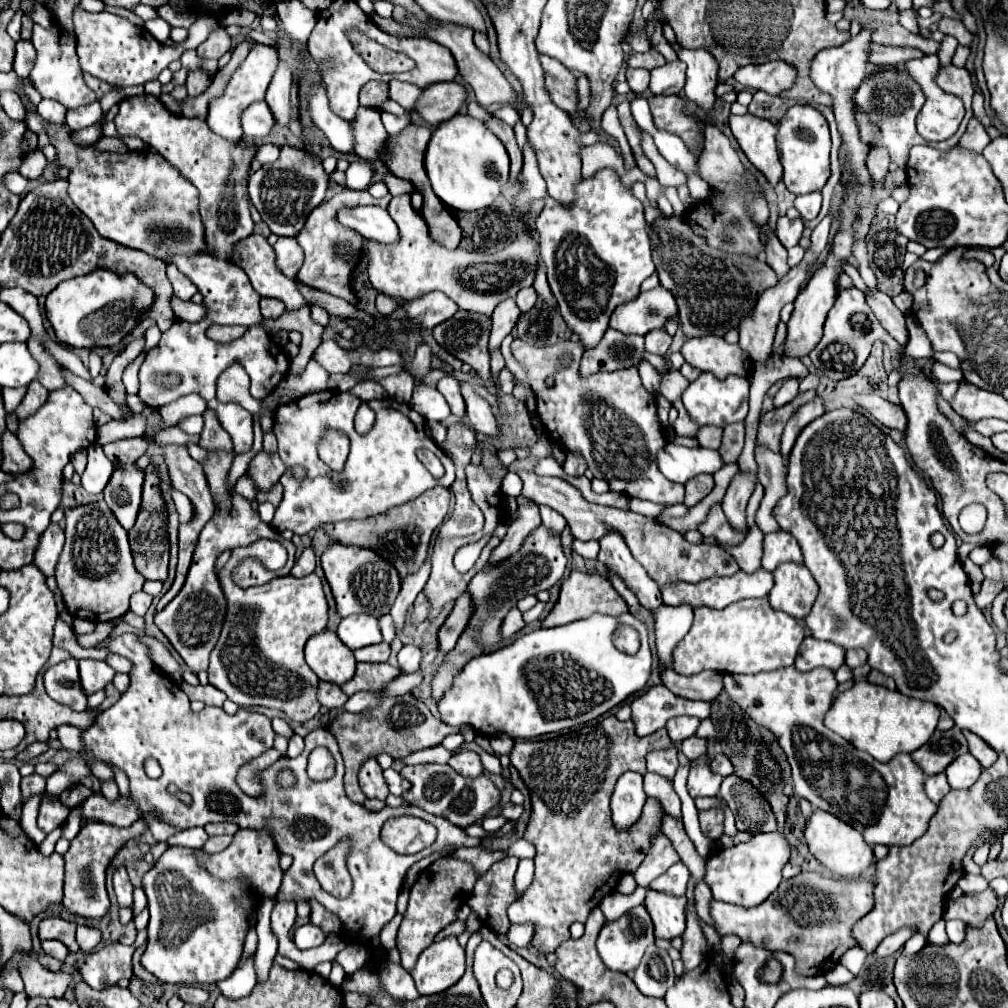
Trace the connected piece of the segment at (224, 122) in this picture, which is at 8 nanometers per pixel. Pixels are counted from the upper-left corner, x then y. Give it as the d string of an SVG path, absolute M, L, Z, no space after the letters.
M253 44L249 56L243 60L243 64L237 68L237 72L231 76L231 82L229 82L229 88L225 88L225 94L217 100L213 100L213 104L209 104L209 116L207 116L207 124L209 128L231 140L231 142L237 142L243 138L243 132L241 132L241 124L239 124L239 114L241 114L241 108L247 106L247 102L255 102L265 100L265 92L271 84L271 78L273 78L273 72L277 70L277 62L279 62L279 54L277 54L277 48L275 46L267 46L267 44Z

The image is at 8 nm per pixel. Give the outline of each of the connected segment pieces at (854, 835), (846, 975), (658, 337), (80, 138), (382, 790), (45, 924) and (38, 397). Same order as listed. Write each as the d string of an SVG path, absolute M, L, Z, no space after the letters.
M815 810L805 826L805 838L809 844L811 854L823 864L833 878L859 878L873 862L873 850L863 840L861 832L855 828L849 828L843 820L837 820L833 814Z
M837 964L833 970L829 970L829 972L825 974L825 978L827 978L829 984L849 984L855 976L853 976L845 966Z
M661 330L661 332L649 332L645 336L645 350L651 352L651 354L665 356L669 352L669 346L671 346L671 336L665 330Z
M91 126L91 128L87 128L85 132L75 132L73 138L75 138L77 142L93 144L93 142L97 142L97 140L101 138L101 128L99 128L99 126Z
M375 758L367 760L361 770L359 770L359 786L363 790L363 794L367 798L377 798L377 800L385 800L389 796L385 778L383 778L383 770L377 764Z
M45 918L39 924L39 938L41 940L59 940L71 952L79 950L77 942L75 942L75 924L61 920L61 918Z
M33 380L33 384L27 386L27 394L23 398L23 404L15 410L15 414L19 416L19 420L25 420L31 414L35 414L47 402L47 398L49 398L49 390L45 390L39 380Z

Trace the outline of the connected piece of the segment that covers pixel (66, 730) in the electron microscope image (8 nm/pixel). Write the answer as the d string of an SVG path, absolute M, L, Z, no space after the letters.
M60 726L57 728L59 734L59 742L63 748L67 748L69 752L79 752L81 750L81 730L75 726Z

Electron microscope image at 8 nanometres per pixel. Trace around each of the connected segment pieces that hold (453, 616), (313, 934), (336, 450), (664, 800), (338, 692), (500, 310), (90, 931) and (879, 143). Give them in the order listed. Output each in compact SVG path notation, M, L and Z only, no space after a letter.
M465 592L461 598L457 598L457 604L453 608L453 612L449 614L447 622L441 626L439 630L439 648L441 652L449 652L455 648L457 638L461 636L461 632L465 630L465 624L469 620L469 594Z
M303 924L299 928L295 928L293 932L293 942L299 950L309 950L309 948L317 948L325 942L327 934L321 932L321 928L313 926L313 924Z
M329 432L329 436L325 436L325 440L321 442L319 456L329 468L341 472L349 456L349 438L341 432Z
M645 774L645 792L661 802L665 814L681 818L681 802L673 790L673 780L659 774Z
M321 682L319 684L319 702L325 708L341 708L347 702L347 694L341 690L341 686L331 684L331 682Z
M513 298L501 302L501 304L495 308L495 312L493 312L493 316L491 316L493 328L491 328L491 336L489 336L489 352L495 352L495 350L501 348L503 338L511 334L515 322L517 322L517 318L519 318L519 314L521 314L521 310L517 308L517 304L515 304Z
M77 926L77 942L83 952L93 952L95 946L101 942L101 932L87 926Z
M901 64L899 66L885 66L879 72L867 74L855 94L855 102L857 102L857 108L861 108L861 112L867 114L869 120L879 128L871 146L873 148L887 148L891 162L897 164L901 170L907 168L909 150L913 146L929 144L915 130L915 118L925 102L925 96L921 92L921 86L913 80L913 76Z

